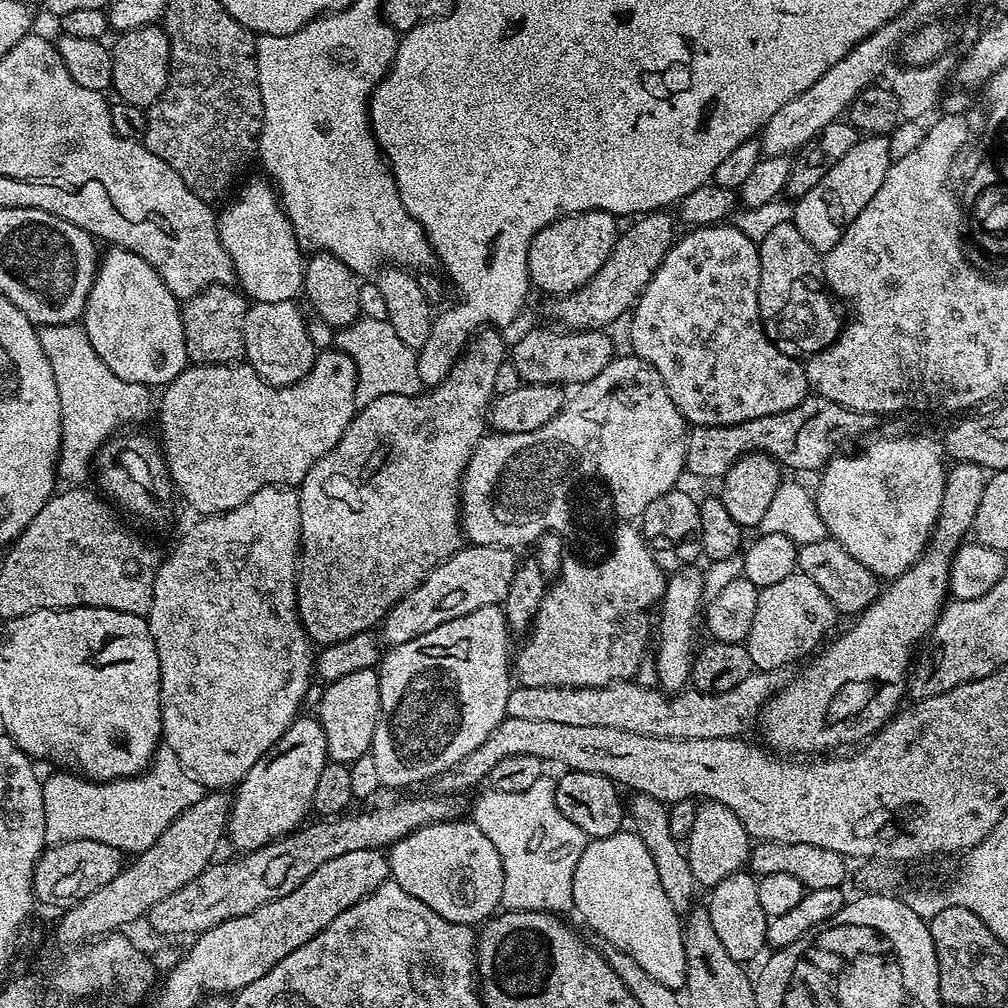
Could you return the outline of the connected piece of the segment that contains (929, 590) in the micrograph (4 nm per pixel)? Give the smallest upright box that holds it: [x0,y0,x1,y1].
[758,463,987,754]

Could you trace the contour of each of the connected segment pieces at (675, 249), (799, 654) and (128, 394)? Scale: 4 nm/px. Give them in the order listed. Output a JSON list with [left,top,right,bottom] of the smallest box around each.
[[628,223,810,426],[746,570,838,673],[38,323,154,486]]

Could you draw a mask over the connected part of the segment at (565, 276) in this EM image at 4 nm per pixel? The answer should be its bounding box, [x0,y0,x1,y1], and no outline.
[528,210,617,298]

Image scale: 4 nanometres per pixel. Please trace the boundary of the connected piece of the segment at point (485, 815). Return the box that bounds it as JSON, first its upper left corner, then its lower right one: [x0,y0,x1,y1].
[470,775,589,914]

